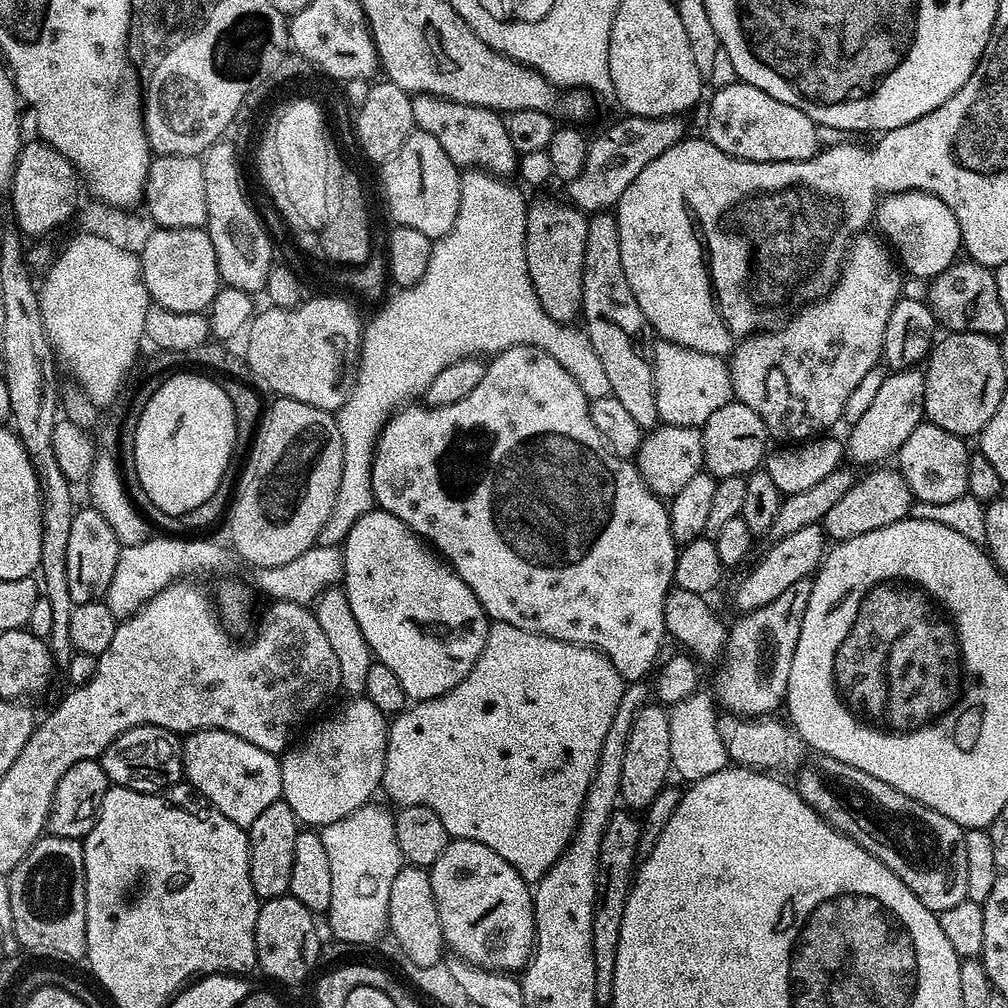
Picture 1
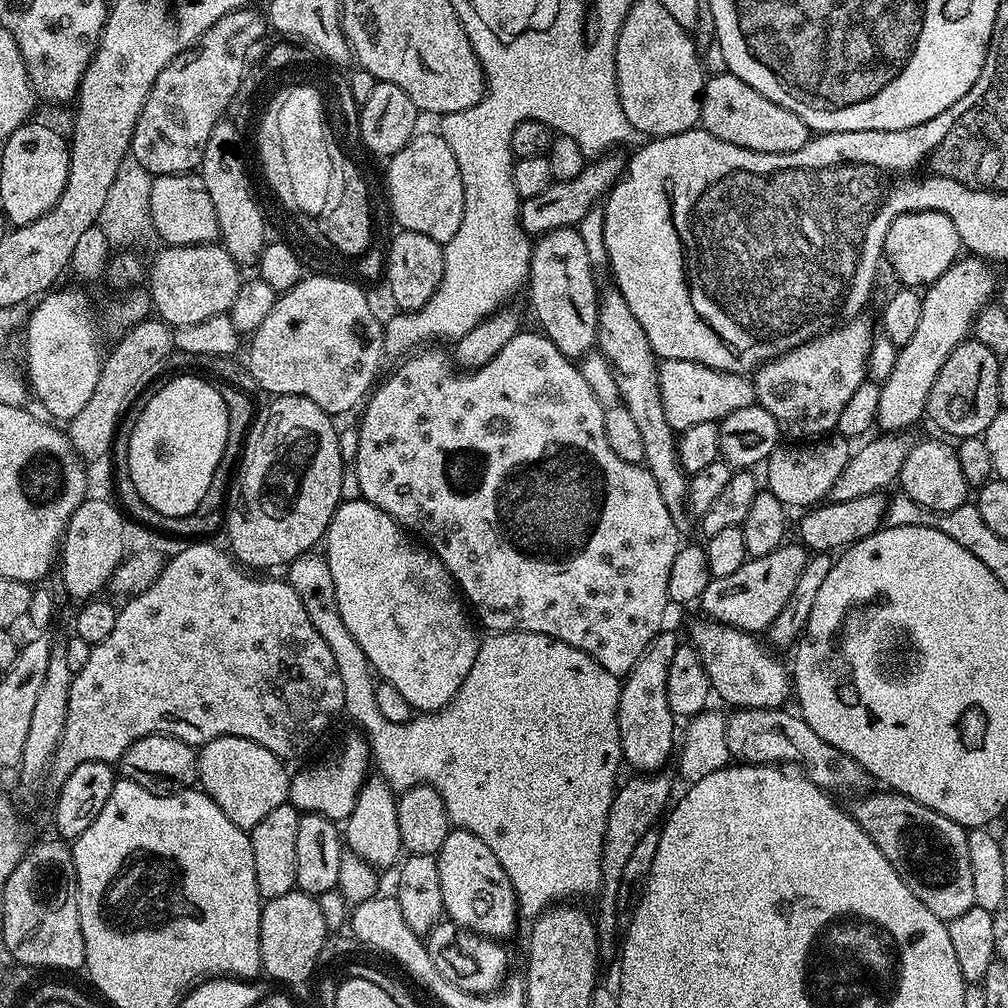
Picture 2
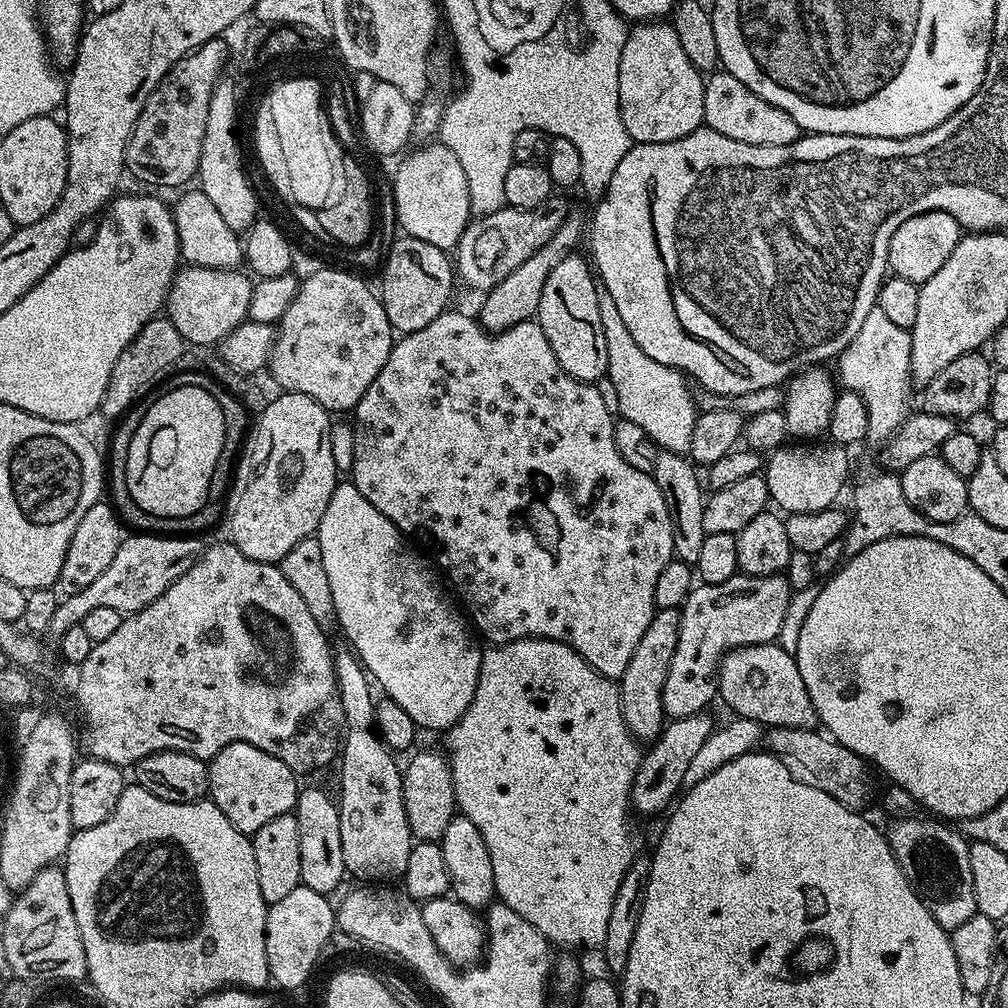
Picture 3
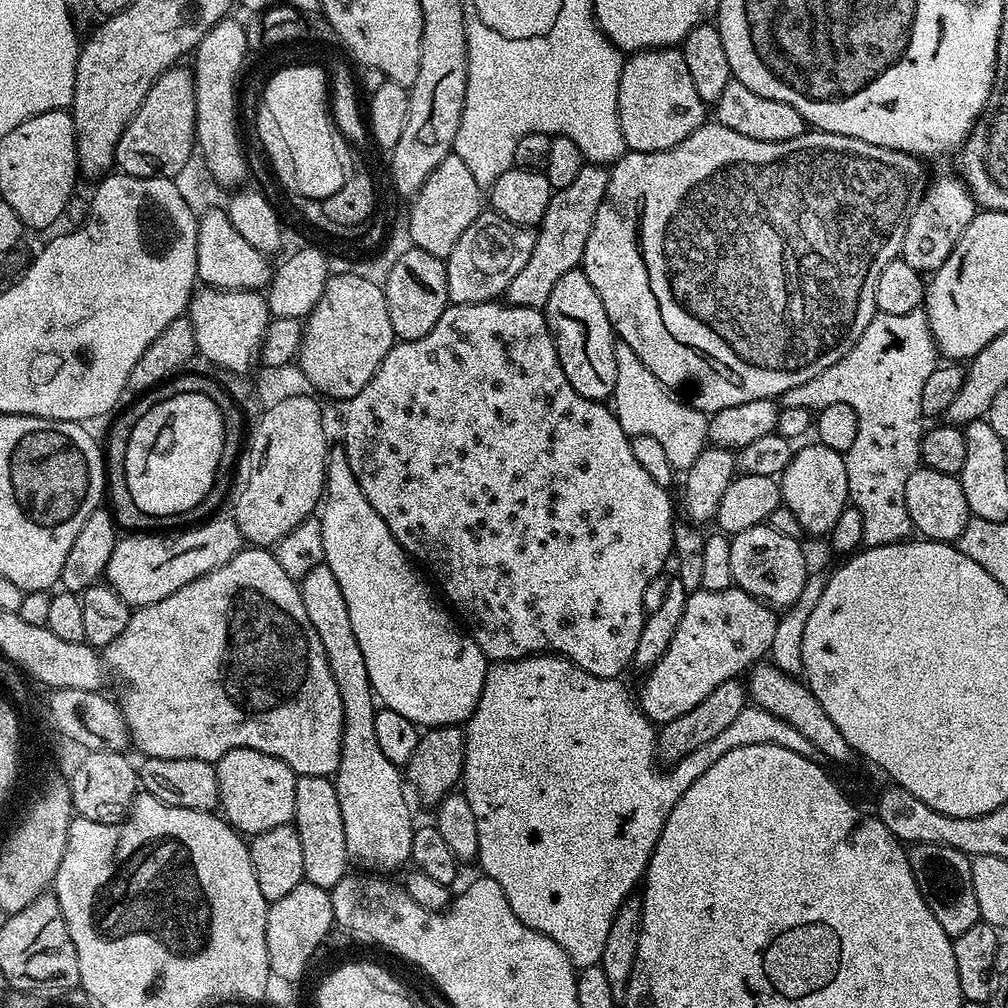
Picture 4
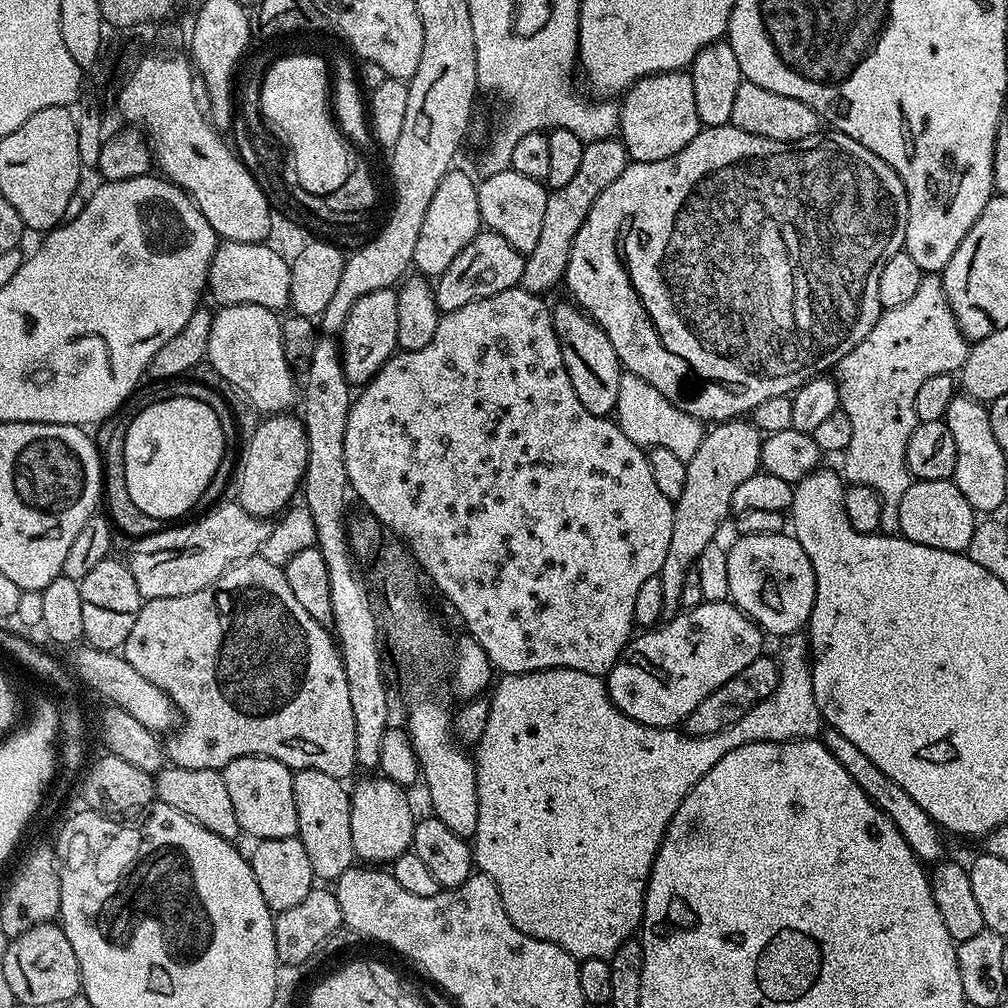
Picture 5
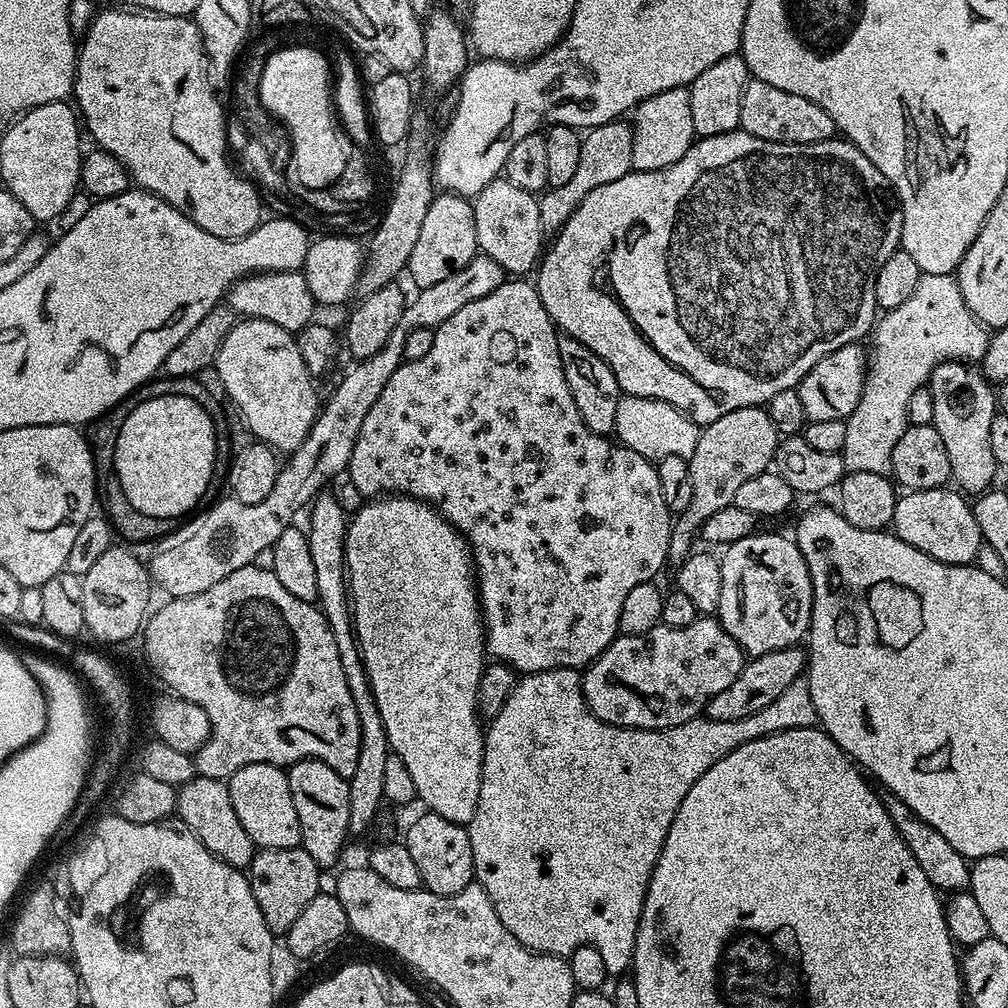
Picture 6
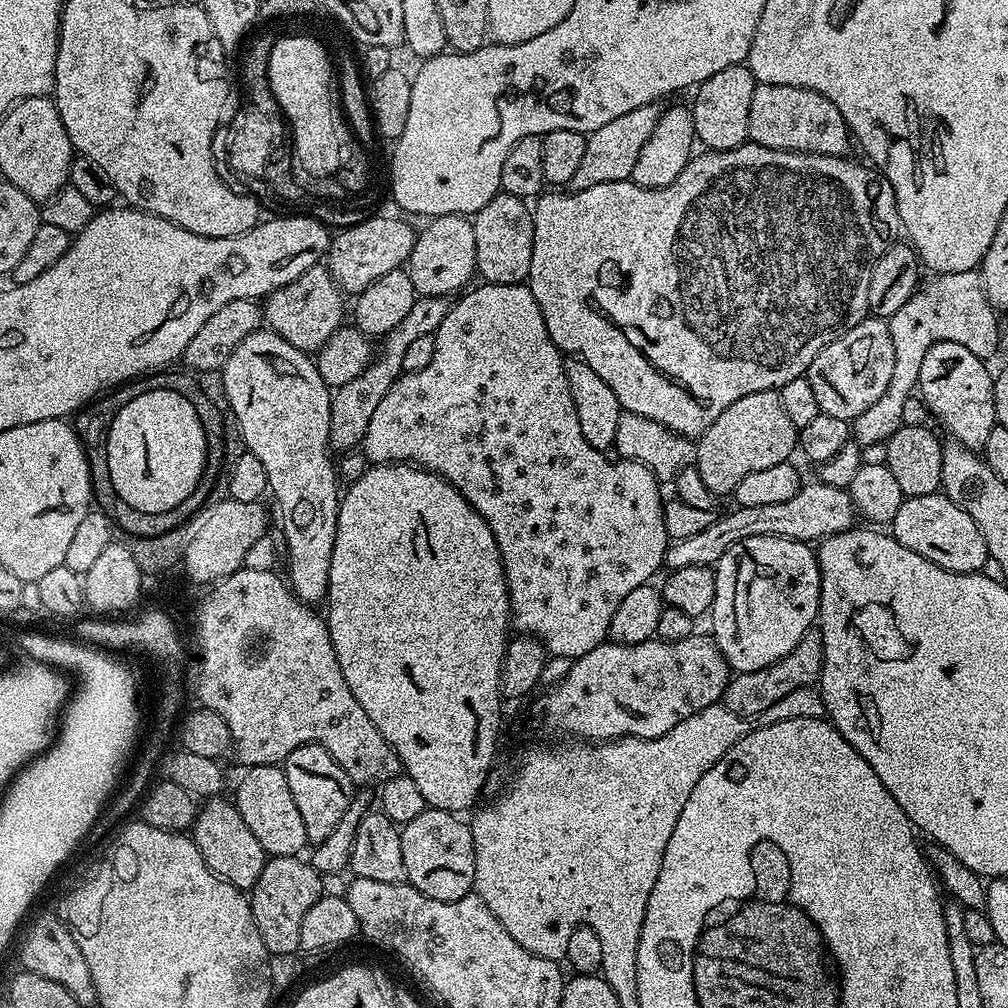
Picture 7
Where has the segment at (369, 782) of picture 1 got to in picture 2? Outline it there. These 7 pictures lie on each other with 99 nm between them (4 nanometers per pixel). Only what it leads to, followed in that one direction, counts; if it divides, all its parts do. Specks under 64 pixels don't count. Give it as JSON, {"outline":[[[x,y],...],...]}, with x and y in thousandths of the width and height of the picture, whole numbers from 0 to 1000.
{"outline":[[[364,733],[345,734],[341,742],[333,746],[326,754],[306,762],[289,771],[286,779],[286,794],[295,806],[305,808],[314,806],[316,810],[323,811],[330,815],[341,815],[352,802],[357,785],[367,770],[367,743]]]}

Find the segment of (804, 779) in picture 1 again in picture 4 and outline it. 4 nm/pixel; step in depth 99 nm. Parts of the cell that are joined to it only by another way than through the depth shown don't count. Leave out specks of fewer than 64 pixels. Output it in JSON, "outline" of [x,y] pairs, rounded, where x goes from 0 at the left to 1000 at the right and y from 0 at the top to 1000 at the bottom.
{"outline":[[[911,837],[901,845],[901,854],[911,875],[911,883],[915,883],[923,899],[923,907],[931,911],[931,919],[935,919],[935,923],[938,923],[940,929],[945,931],[953,929],[958,927],[958,923],[962,923],[962,919],[973,916],[970,891],[966,891],[966,871],[962,871],[964,854],[957,845],[934,837]]]}

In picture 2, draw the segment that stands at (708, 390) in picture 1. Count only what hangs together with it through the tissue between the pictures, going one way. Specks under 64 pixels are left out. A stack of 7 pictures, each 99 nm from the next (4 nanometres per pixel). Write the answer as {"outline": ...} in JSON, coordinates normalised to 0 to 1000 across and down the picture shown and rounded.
{"outline":[[[684,357],[658,358],[653,368],[657,407],[661,407],[661,419],[665,419],[672,430],[680,429],[685,423],[692,423],[692,419],[710,421],[718,417],[720,411],[750,400],[750,385],[738,371],[708,367]]]}

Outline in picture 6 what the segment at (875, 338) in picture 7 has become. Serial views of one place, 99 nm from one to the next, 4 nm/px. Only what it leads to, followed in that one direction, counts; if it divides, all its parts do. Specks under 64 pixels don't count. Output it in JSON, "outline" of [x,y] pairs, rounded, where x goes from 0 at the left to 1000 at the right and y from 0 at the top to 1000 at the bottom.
{"outline":[[[850,339],[827,347],[827,351],[819,351],[819,355],[815,355],[815,359],[812,359],[806,364],[795,375],[792,382],[799,418],[840,417],[843,411],[847,411],[847,407],[855,395],[862,356],[863,353],[858,342]]]}

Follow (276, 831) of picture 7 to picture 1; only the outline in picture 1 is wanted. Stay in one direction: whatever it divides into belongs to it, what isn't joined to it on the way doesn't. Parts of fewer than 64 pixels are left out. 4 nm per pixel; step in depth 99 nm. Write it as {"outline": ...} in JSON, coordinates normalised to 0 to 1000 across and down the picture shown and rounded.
{"outline":[[[196,724],[182,731],[183,769],[182,773],[198,789],[204,791],[228,815],[245,823],[273,794],[280,791],[279,751],[272,746],[256,744],[252,736],[236,732],[224,724]]]}

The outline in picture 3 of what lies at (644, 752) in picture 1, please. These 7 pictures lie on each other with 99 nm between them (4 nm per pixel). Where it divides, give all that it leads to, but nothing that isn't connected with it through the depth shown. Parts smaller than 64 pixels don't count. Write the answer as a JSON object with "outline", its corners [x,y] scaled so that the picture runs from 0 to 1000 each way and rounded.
{"outline":[[[657,603],[651,606],[613,676],[617,712],[635,736],[650,734],[661,717],[657,685],[661,681],[661,669],[665,669],[665,657],[669,657],[669,645],[673,645],[675,608],[675,603]]]}

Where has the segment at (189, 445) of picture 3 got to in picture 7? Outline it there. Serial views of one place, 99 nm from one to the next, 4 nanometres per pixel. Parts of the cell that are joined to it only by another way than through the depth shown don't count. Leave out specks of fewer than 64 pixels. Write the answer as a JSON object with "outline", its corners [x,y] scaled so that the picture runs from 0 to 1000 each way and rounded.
{"outline":[[[151,385],[145,391],[137,391],[137,395],[129,395],[129,399],[117,407],[113,419],[109,419],[105,454],[109,462],[109,478],[113,478],[113,486],[117,486],[117,494],[121,494],[125,502],[145,510],[157,510],[179,503],[185,494],[188,494],[188,490],[192,490],[206,461],[204,431],[200,427],[193,400],[174,385]]]}

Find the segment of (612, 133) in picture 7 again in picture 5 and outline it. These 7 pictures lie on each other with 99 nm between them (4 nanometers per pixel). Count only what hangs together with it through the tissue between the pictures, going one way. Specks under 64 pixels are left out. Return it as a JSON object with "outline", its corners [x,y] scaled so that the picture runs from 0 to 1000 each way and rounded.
{"outline":[[[613,137],[605,139],[584,139],[577,149],[577,161],[569,173],[568,179],[562,181],[562,185],[549,187],[545,189],[542,200],[542,212],[538,217],[538,232],[534,235],[534,242],[522,254],[518,276],[515,285],[523,290],[544,292],[551,282],[555,283],[560,276],[560,269],[565,260],[565,248],[573,228],[577,228],[577,220],[581,220],[581,212],[585,212],[585,204],[617,173],[617,169],[624,162],[623,151]]]}

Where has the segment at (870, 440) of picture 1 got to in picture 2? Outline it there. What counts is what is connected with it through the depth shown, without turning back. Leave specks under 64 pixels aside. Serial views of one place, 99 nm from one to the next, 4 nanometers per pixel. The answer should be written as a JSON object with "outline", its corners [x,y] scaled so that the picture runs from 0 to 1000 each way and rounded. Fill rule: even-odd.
{"outline":[[[963,252],[949,257],[934,274],[920,283],[915,294],[915,315],[903,339],[892,342],[887,367],[873,381],[873,394],[869,408],[869,421],[878,430],[889,431],[901,427],[904,421],[918,416],[923,387],[931,367],[942,351],[961,336],[968,312],[982,301],[990,290],[990,274],[984,271],[985,263]],[[957,257],[957,258],[956,258]],[[921,290],[921,291],[920,291]]]}

